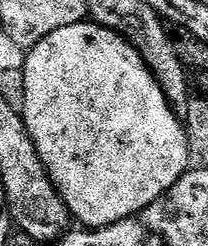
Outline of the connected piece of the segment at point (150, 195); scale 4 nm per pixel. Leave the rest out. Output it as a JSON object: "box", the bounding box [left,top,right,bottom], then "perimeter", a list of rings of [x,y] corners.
{"box":[20,19,188,230],"perimeter":[[[90,19],[78,21],[75,25],[60,27],[60,31],[52,31],[40,43],[36,43],[33,49],[26,54],[26,63],[20,70],[22,76],[22,89],[26,94],[22,97],[20,104],[20,116],[23,123],[26,124],[26,134],[30,137],[31,144],[37,153],[39,160],[42,161],[43,168],[46,169],[46,175],[53,182],[57,193],[66,205],[67,212],[79,226],[87,230],[97,230],[108,228],[110,224],[115,224],[120,220],[137,218],[142,210],[147,209],[156,199],[160,199],[173,187],[182,174],[187,172],[186,157],[188,158],[188,144],[186,131],[181,120],[174,119],[169,105],[166,103],[160,90],[161,86],[147,68],[142,60],[142,56],[132,48],[131,45],[118,36],[107,26],[95,24]]]}

